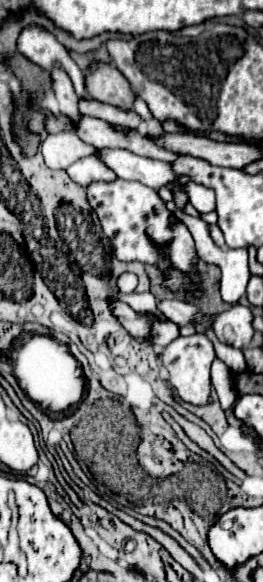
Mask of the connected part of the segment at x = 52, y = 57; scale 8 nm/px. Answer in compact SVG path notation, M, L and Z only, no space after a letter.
M30 24L30 26L22 28L22 32L20 32L18 40L16 40L16 48L18 48L20 54L24 54L30 62L38 64L40 68L50 70L54 64L62 66L68 72L76 94L82 96L82 98L88 98L86 88L84 88L82 70L68 56L66 48L46 28L40 28L36 24Z

